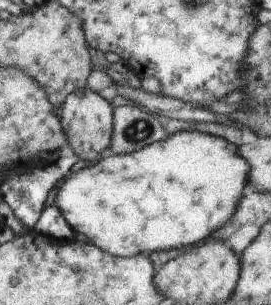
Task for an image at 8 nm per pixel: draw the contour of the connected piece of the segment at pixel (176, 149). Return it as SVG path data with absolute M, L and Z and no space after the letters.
M184 131L173 134L166 140L154 143L132 154L110 155L110 157L100 159L96 163L92 163L77 173L68 176L57 188L55 204L61 210L61 213L65 215L66 221L69 222L69 225L73 227L76 233L84 234L90 242L113 256L124 258L138 256L139 254L148 256L150 253L165 252L172 248L179 248L180 251L184 251L194 244L207 241L212 231L224 227L232 219L232 215L236 213L237 205L240 204L240 199L246 191L245 185L248 183L248 173L250 173L250 165L236 153L236 148L232 147L230 143L220 137L210 136L200 131Z

